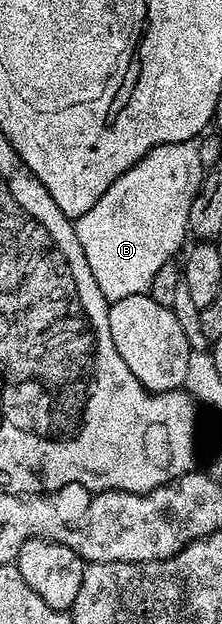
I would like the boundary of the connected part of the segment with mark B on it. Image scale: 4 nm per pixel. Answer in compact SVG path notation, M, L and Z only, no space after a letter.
M192 140L161 144L153 148L141 161L130 166L109 188L109 192L105 192L105 196L101 196L101 200L97 200L97 204L93 204L93 208L89 208L89 212L85 212L75 222L77 240L85 252L85 260L89 260L93 280L97 280L97 288L101 288L108 303L148 293L153 276L157 276L161 264L172 261L176 257L175 253L184 249L183 237L189 234L189 204L193 204L193 196L197 196L205 173L199 145L198 141Z

